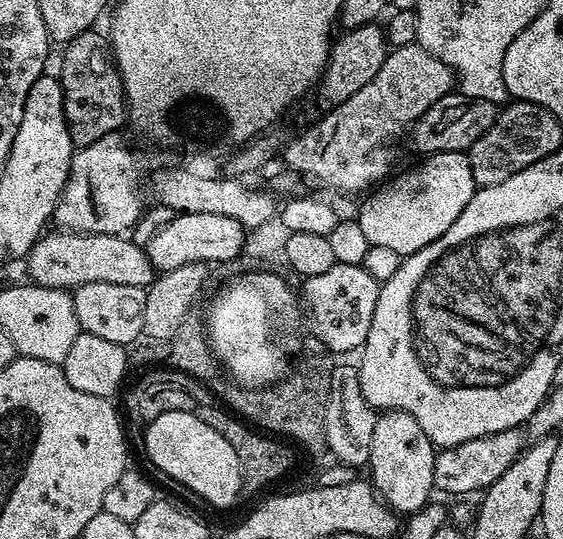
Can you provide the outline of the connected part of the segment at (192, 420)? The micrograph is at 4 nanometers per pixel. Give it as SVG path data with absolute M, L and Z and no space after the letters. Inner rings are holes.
M180 411L179 413L163 413L163 417L155 417L144 428L145 451L149 459L165 475L170 475L177 483L190 487L201 499L206 499L213 507L229 507L237 499L237 494L242 494L241 466L239 457L235 457L235 449L211 425L205 422L192 411Z

